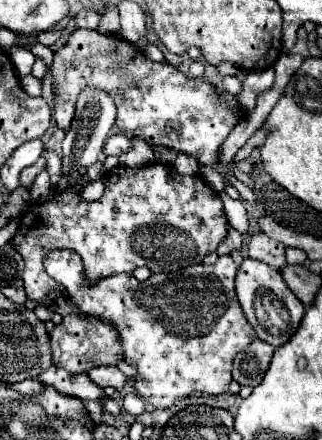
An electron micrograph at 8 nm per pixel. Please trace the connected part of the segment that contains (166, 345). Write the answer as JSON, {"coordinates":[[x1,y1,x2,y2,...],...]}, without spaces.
{"coordinates":[[72,249,50,251,44,257,44,269,66,289,70,301,82,313,98,315,116,325,124,359,138,369,134,387,144,401,158,409,172,407,192,393,226,393,234,355,256,339,236,299,234,277,238,265,230,255,220,257,214,265,190,265,186,277,158,273,146,281,138,281,130,273,88,281,84,263]]}

